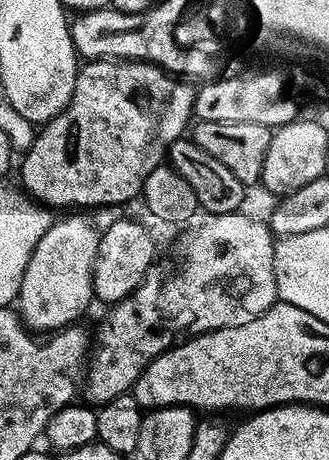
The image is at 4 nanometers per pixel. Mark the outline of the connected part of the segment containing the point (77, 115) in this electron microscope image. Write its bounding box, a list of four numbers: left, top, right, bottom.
[22,59,197,207]

